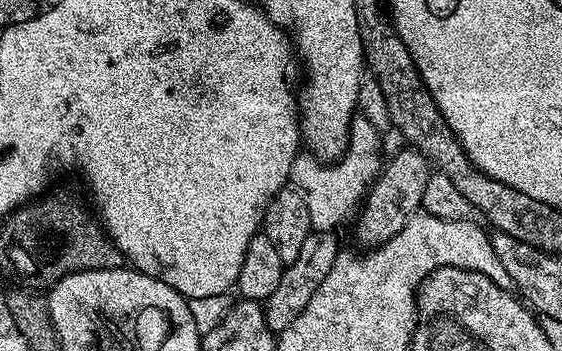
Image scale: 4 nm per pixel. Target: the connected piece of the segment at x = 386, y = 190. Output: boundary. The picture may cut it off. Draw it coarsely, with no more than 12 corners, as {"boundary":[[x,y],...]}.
{"boundary":[[404,149],[386,162],[359,207],[362,248],[391,241],[421,211],[431,173]]}

